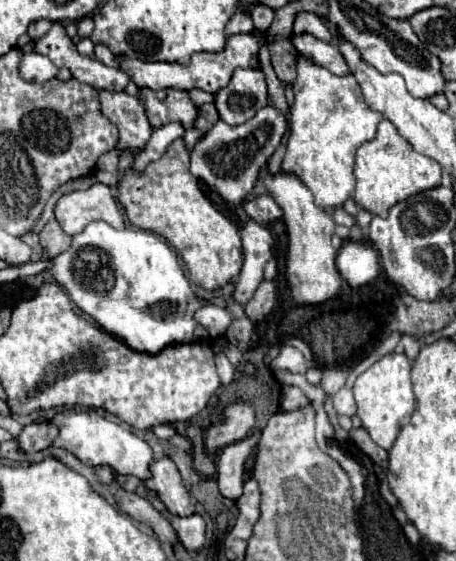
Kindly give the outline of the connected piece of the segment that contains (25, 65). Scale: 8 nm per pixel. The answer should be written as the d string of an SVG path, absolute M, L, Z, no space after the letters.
M37 52L25 54L19 68L21 68L21 76L25 80L33 80L33 82L47 82L47 80L55 78L59 72L59 68L47 56L37 54Z

